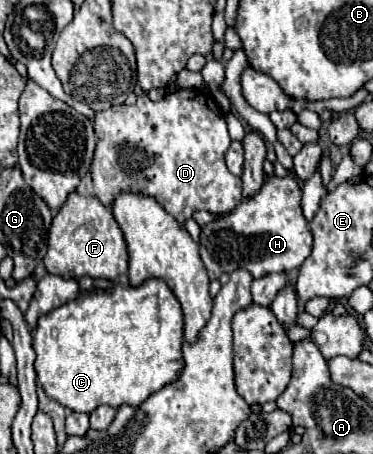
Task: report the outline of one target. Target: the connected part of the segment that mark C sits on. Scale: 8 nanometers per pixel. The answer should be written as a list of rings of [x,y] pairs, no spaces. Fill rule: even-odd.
[[[147,279],[141,285],[133,287],[123,287],[119,283],[113,283],[111,289],[97,289],[97,291],[87,291],[77,295],[73,301],[69,301],[67,305],[53,309],[47,315],[39,317],[39,325],[33,331],[33,349],[37,353],[37,361],[35,361],[35,371],[37,371],[37,379],[41,383],[41,387],[47,391],[47,395],[51,395],[55,401],[63,403],[63,407],[69,407],[77,413],[91,413],[95,407],[99,405],[109,405],[109,407],[121,407],[121,405],[131,405],[131,407],[139,407],[139,403],[143,403],[151,393],[159,391],[161,387],[179,381],[181,377],[181,369],[183,369],[183,353],[181,353],[181,343],[183,343],[183,311],[181,305],[177,301],[177,297],[173,295],[173,291],[169,289],[169,285],[163,279]]]

